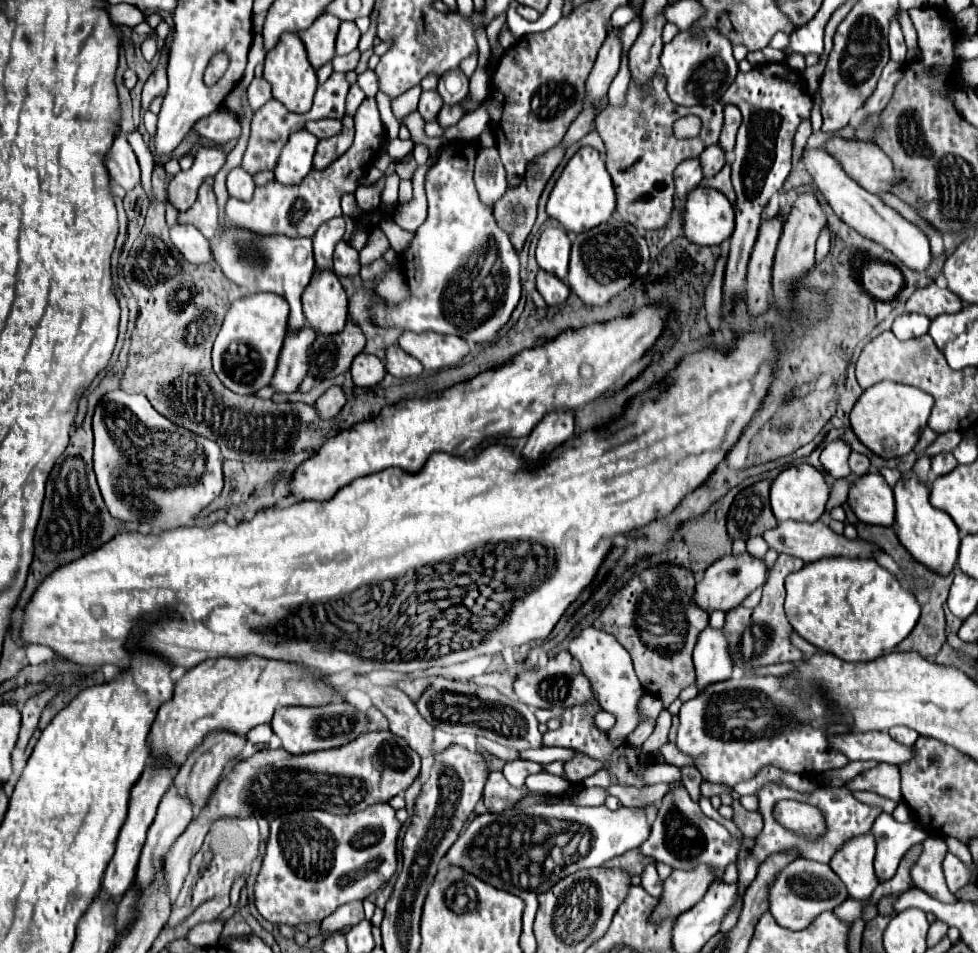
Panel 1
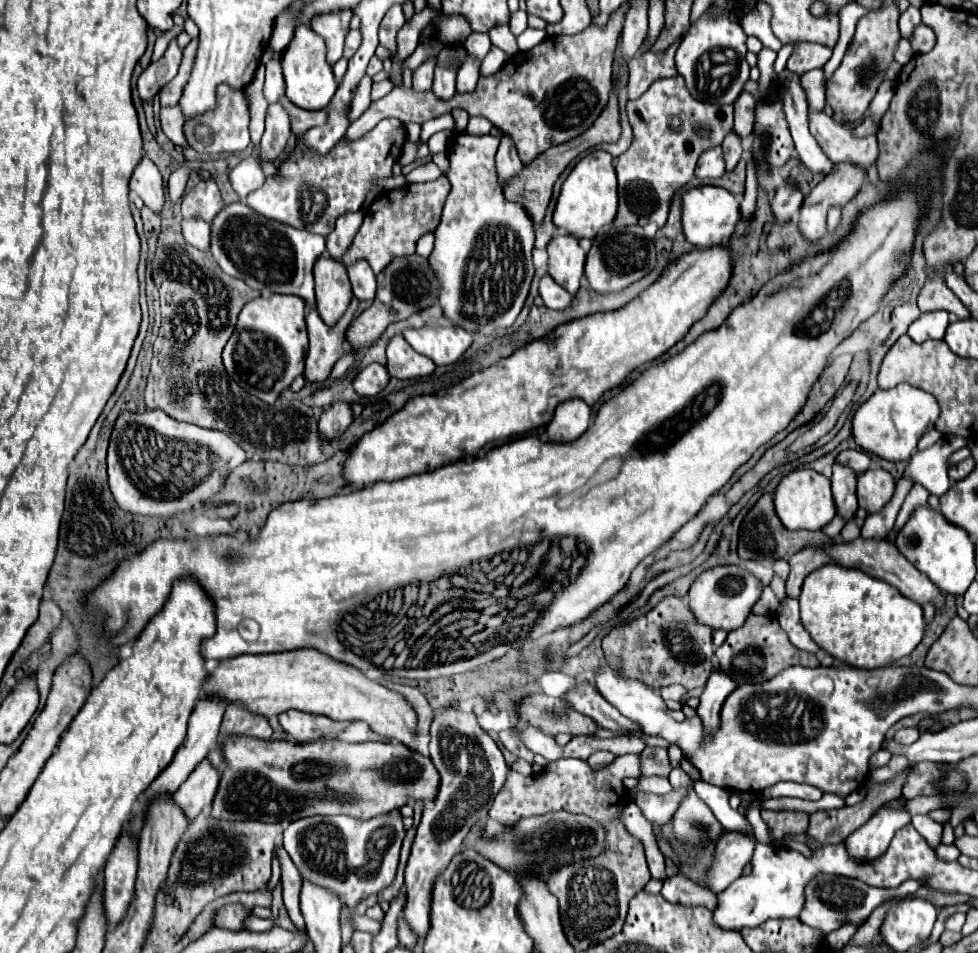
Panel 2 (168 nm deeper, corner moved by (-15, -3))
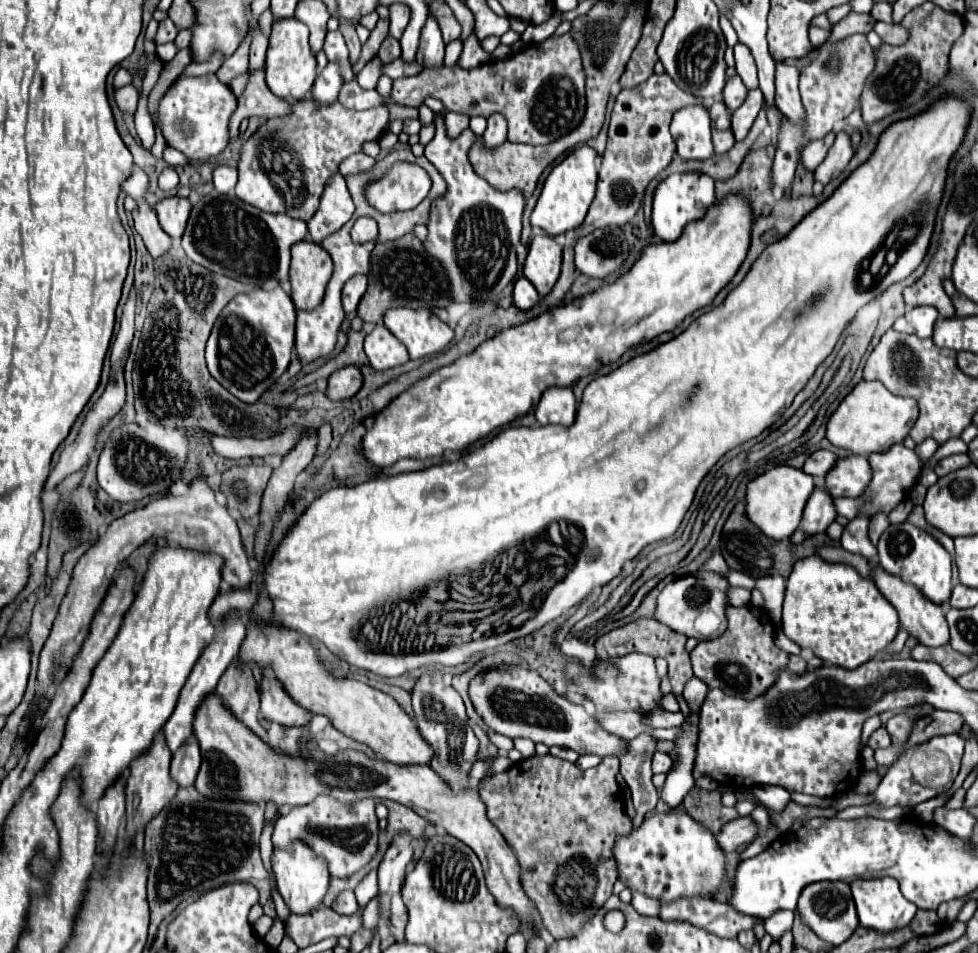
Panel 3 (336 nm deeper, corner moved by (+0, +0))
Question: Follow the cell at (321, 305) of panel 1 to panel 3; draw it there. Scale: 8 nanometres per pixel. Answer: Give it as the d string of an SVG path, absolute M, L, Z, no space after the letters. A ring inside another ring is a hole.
M299 241L291 247L291 299L297 309L311 309L321 303L329 275L331 275L331 257L329 253L313 243Z

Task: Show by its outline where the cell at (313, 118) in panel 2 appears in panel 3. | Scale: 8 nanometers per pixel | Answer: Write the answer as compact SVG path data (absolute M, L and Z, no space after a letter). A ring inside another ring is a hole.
M249 69L249 81L245 85L245 91L239 97L239 107L231 115L229 123L230 137L239 135L239 123L243 117L279 117L289 113L289 103L277 95L273 95L265 83L265 69Z

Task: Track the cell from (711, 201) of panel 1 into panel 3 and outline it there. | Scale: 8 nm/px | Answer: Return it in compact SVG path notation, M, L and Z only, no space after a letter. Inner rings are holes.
M673 173L667 179L663 179L653 195L653 215L651 215L651 227L655 237L663 241L675 241L687 223L697 221L705 215L707 207L715 203L715 191L713 191L713 179L705 173Z

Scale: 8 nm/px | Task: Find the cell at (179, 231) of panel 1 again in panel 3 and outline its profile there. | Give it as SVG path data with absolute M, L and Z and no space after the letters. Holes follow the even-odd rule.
M177 195L165 197L165 199L157 201L157 205L155 205L155 213L157 213L157 219L161 223L161 229L169 237L173 237L173 241L181 239L189 211L191 211L191 201L177 197Z

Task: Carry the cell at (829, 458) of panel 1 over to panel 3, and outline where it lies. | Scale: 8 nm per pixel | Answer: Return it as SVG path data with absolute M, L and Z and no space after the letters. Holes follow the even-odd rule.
M819 485L819 487L815 487L815 491L811 493L811 497L805 505L799 529L807 535L825 533L825 529L835 521L835 517L837 517L837 513L835 513L835 507L833 507L833 499Z

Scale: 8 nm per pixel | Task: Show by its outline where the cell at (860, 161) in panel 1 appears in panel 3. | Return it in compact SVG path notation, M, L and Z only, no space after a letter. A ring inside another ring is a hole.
M775 61L775 105L777 109L791 117L795 123L803 123L805 113L801 107L801 97L799 97L799 69L793 65L787 65L785 61Z

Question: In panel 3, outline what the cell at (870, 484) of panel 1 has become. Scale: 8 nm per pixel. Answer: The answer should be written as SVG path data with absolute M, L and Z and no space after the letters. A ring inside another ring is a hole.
M839 457L825 475L825 491L831 497L859 497L871 479L871 467L865 457Z

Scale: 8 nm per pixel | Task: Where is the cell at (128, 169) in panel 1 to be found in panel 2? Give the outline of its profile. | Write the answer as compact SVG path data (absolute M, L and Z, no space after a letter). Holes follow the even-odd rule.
M142 156L140 164L134 168L130 178L130 190L134 190L148 208L154 212L162 210L164 204L164 182L152 160Z

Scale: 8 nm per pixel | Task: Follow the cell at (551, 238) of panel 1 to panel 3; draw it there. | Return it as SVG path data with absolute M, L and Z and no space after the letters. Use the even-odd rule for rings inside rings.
M533 237L523 265L523 277L533 283L533 287L541 297L545 297L551 293L555 281L559 279L559 273L561 273L561 245L557 245L553 237Z

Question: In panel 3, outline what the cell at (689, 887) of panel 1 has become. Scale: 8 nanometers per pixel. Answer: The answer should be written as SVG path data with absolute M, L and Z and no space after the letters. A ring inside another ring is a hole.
M751 815L747 817L735 817L733 821L729 821L723 831L717 835L717 841L721 845L721 849L729 851L737 851L743 843L749 843L757 837L757 823L753 821Z

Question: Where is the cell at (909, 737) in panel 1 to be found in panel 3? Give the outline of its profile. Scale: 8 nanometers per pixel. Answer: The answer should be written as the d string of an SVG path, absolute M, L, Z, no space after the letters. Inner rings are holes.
M879 727L877 731L873 731L873 735L869 737L867 745L869 745L871 749L879 749L879 747L889 747L889 745L891 745L891 739L889 739L889 735L887 735L885 727Z

